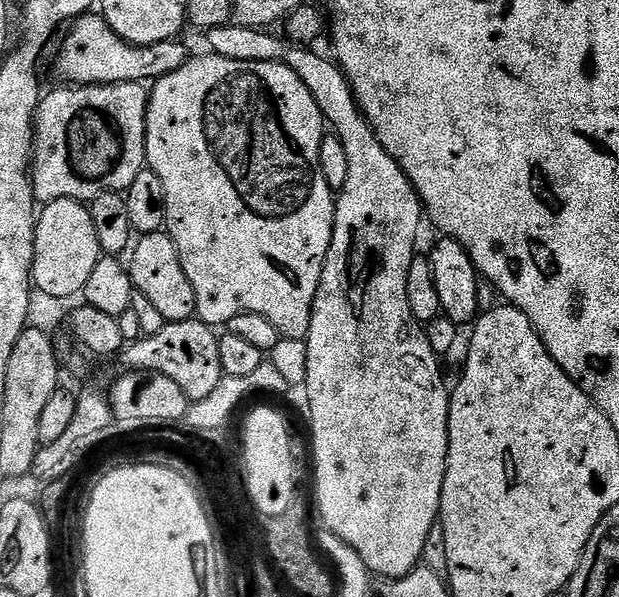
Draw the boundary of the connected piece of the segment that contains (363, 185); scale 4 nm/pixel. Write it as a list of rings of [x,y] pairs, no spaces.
[[[231,28],[210,31],[210,49],[219,54],[225,60],[241,60],[242,62],[282,62],[283,65],[297,72],[301,76],[301,84],[309,88],[309,96],[317,100],[317,108],[321,108],[323,121],[329,127],[330,133],[341,140],[345,148],[345,157],[349,159],[349,177],[345,179],[345,188],[337,191],[335,199],[335,227],[333,228],[333,240],[327,253],[327,259],[321,272],[321,284],[317,296],[313,300],[311,309],[311,323],[309,332],[305,339],[308,350],[308,374],[305,383],[307,390],[307,410],[311,413],[311,450],[315,453],[315,502],[319,505],[319,514],[330,533],[338,536],[342,542],[349,544],[357,556],[367,566],[372,575],[380,574],[383,580],[400,578],[409,572],[413,572],[423,562],[425,552],[425,540],[429,540],[429,532],[439,521],[439,505],[441,504],[441,488],[445,484],[445,472],[447,471],[447,453],[449,452],[449,386],[443,383],[443,374],[439,371],[440,355],[435,354],[429,346],[426,332],[420,322],[409,312],[409,268],[417,256],[415,241],[419,238],[419,225],[425,222],[425,211],[419,194],[413,188],[411,181],[405,176],[405,172],[397,164],[389,152],[377,140],[377,136],[371,131],[371,125],[367,118],[361,113],[355,97],[351,94],[351,85],[343,70],[330,57],[322,58],[311,48],[293,46],[282,37],[270,38],[267,32],[255,32],[252,38],[238,38],[236,31]]]

